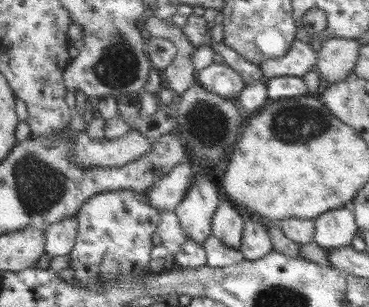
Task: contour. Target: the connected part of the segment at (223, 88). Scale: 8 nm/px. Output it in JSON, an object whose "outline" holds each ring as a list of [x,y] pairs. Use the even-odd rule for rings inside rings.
{"outline":[[[211,64],[197,72],[197,80],[210,92],[224,98],[239,98],[247,82],[236,70],[225,64]]]}

